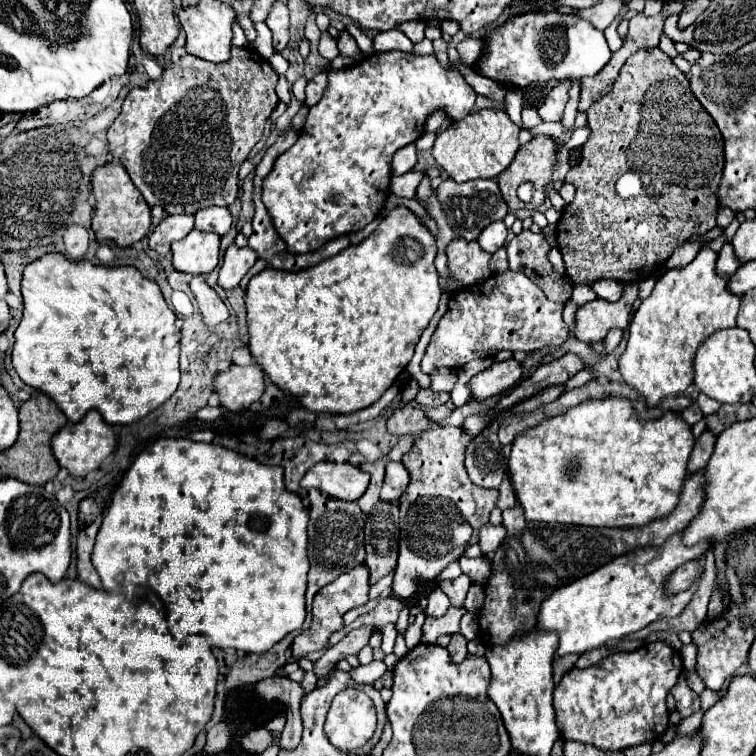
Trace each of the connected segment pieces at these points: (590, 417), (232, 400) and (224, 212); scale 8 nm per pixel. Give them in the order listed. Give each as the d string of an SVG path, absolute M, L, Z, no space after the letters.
M625 399L585 401L515 437L509 455L511 483L527 521L585 527L639 527L675 509L687 477L687 459L693 443L691 427L677 413L667 411L661 419L639 421Z
M231 365L215 377L215 391L221 397L221 407L243 411L261 399L265 391L265 373L259 365Z
M207 207L195 213L195 229L225 235L231 229L233 217L227 207Z

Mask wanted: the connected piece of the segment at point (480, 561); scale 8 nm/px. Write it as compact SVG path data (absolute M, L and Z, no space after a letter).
M477 557L477 559L459 559L459 565L461 565L461 571L479 587L483 587L489 579L489 573L491 573L491 563L487 557Z

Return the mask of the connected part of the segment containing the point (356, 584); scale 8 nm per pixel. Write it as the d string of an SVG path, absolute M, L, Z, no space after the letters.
M359 565L355 569L351 569L349 573L343 573L339 579L331 581L327 587L323 587L315 599L313 599L313 621L311 621L311 627L303 633L299 633L295 639L293 639L293 645L291 645L291 651L293 651L293 657L295 659L301 659L305 657L307 653L313 653L313 651L319 651L319 649L325 649L327 643L329 643L329 637L343 629L343 615L353 609L353 607L359 607L359 605L365 605L369 601L367 597L369 593L369 571L365 565Z

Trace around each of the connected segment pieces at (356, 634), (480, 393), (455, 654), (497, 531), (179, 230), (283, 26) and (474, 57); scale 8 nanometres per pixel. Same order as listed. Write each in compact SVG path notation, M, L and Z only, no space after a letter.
M359 627L359 629L353 629L349 631L337 645L329 647L325 651L325 655L315 663L315 675L317 677L323 677L331 671L331 667L345 659L347 655L359 655L359 651L369 643L369 637L371 637L373 629L371 627Z
M515 359L493 363L489 369L471 377L471 381L467 383L467 387L471 391L471 399L487 401L487 399L507 391L509 387L513 387L519 381L521 373L523 373L523 369Z
M455 633L451 637L451 643L449 643L447 649L451 653L451 661L453 663L461 663L467 657L467 639L461 633Z
M491 523L483 525L481 531L479 531L479 547L481 547L481 553L487 555L487 553L495 551L501 545L503 537L505 537L505 529L501 525L497 525L497 527L491 525Z
M171 215L161 221L149 235L149 247L159 255L171 253L171 243L183 239L193 229L193 215Z
M275 1L265 23L273 31L275 51L281 51L289 41L289 9L287 9L287 5L281 1Z
M467 37L457 45L457 51L459 51L459 59L465 67L477 67L477 63L485 51L485 41L479 37L475 37L475 39Z

